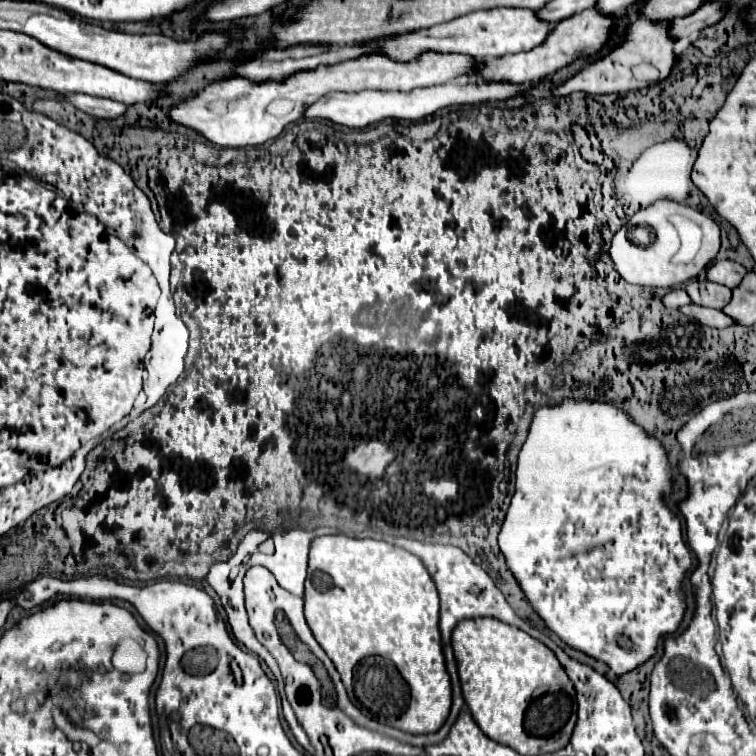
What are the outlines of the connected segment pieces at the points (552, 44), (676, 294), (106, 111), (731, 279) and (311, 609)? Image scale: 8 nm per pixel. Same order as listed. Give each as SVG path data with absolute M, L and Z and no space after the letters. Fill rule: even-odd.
M586 9L578 13L576 17L568 17L566 21L560 21L558 25L554 25L550 37L540 47L526 53L504 55L498 59L484 61L476 73L488 81L496 79L496 81L514 81L514 83L526 83L526 81L536 81L536 79L554 75L558 69L568 67L572 61L598 53L610 41L610 35L616 23L618 19L614 19L614 15L604 15L600 9Z
M682 287L670 289L670 291L662 297L662 301L664 301L666 307L672 307L672 309L678 309L678 307L682 307L682 305L690 305L690 303L692 303L690 295L686 295L686 291L684 291Z
M66 95L66 99L76 105L80 111L92 115L92 117L102 117L102 119L116 119L126 113L126 105L116 103L112 99L100 99L92 95Z
M728 259L728 261L716 261L708 269L708 279L714 281L714 283L722 283L722 285L734 289L734 287L738 287L742 283L742 279L744 279L746 273L748 271L740 263Z
M324 535L324 537L316 537L312 541L310 561L308 561L306 593L304 593L304 615L306 615L308 627L312 629L316 641L322 645L326 655L336 665L352 703L356 707L360 707L360 709L366 709L370 715L376 715L376 719L380 723L396 727L396 729L412 733L412 735L436 733L444 725L444 721L446 721L446 717L450 713L450 705L452 705L452 685L450 685L450 675L446 671L442 643L440 643L440 627L438 627L440 617L438 617L438 611L440 611L440 601L438 601L438 595L436 595L436 587L434 587L432 579L428 577L428 571L424 569L424 565L412 553L408 553L404 549L398 549L398 547L394 547L390 543L384 543L384 541L352 539L352 537L344 537L344 535ZM404 713L406 713L406 723L396 723L398 719L404 717Z

